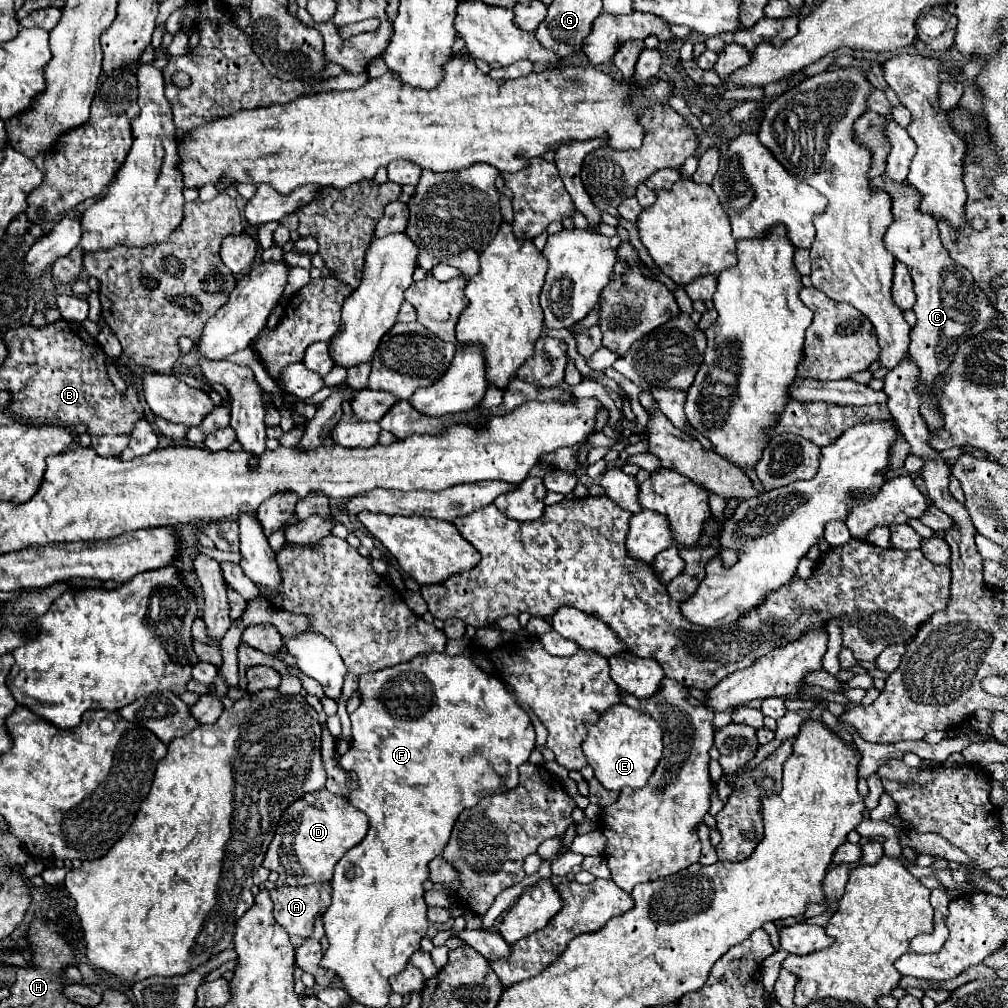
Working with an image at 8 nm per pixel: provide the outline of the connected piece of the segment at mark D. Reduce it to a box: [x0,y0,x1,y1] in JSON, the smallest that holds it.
[263,789,367,885]

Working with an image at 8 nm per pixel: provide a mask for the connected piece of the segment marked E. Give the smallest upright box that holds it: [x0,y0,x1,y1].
[583,703,663,789]

